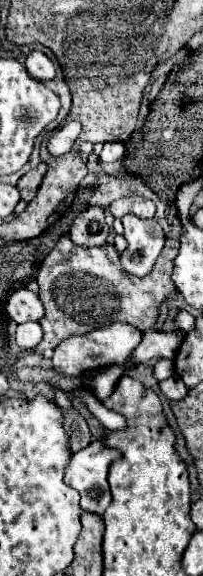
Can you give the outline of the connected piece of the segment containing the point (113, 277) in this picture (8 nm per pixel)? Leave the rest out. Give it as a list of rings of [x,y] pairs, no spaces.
[[[62,235],[56,247],[42,261],[38,271],[40,297],[46,305],[46,315],[40,325],[44,329],[44,339],[34,349],[42,355],[46,349],[58,347],[60,341],[72,335],[84,335],[100,327],[108,327],[116,321],[130,323],[140,331],[154,327],[158,317],[158,307],[170,297],[176,297],[176,287],[170,279],[172,263],[178,255],[180,241],[166,239],[164,249],[146,277],[134,277],[124,271],[120,263],[120,253],[114,245],[104,247],[78,247],[68,235]]]

